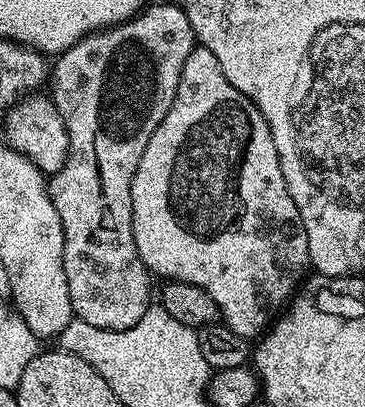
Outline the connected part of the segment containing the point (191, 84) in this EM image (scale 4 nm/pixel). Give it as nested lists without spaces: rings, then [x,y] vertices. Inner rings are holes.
[[[195,45],[192,53],[188,53],[188,61],[184,61],[184,70],[180,73],[180,85],[176,89],[176,97],[164,121],[156,125],[156,133],[148,137],[148,149],[144,149],[144,157],[140,157],[140,165],[132,181],[132,233],[136,241],[136,249],[151,276],[158,278],[159,275],[159,280],[162,281],[175,279],[184,281],[188,285],[200,285],[200,289],[204,289],[204,293],[208,293],[212,301],[216,301],[221,322],[230,327],[232,333],[251,341],[257,340],[271,326],[272,320],[287,306],[288,300],[307,278],[310,267],[308,233],[304,233],[304,221],[300,221],[300,209],[296,209],[296,201],[292,201],[288,193],[288,185],[280,169],[280,157],[276,153],[276,141],[272,141],[268,121],[264,121],[256,104],[248,97],[244,97],[244,93],[240,93],[240,89],[236,89],[236,85],[232,85],[228,77],[224,77],[224,69],[220,69],[220,61],[216,61],[216,57],[212,57],[212,53],[200,45]]]

